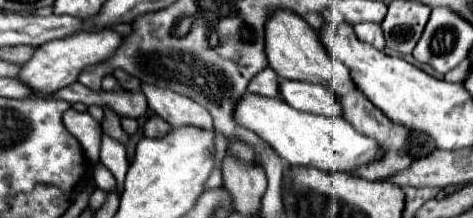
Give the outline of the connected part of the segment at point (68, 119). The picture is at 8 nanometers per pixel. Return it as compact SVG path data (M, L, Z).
M73 109L63 115L63 125L79 141L85 157L91 163L97 163L101 147L101 125L89 113L79 113Z

